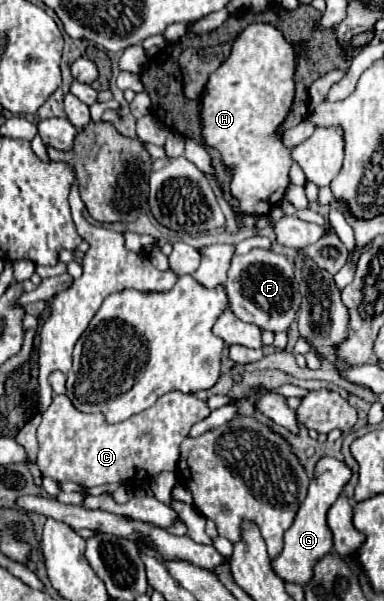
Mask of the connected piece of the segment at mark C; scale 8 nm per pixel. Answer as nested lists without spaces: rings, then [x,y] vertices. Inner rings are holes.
[[[169,392],[141,414],[135,414],[119,424],[109,424],[103,414],[79,412],[69,402],[69,396],[61,394],[55,396],[51,406],[43,412],[43,422],[37,430],[37,466],[43,476],[55,480],[71,480],[93,486],[121,482],[127,488],[137,490],[143,484],[149,484],[153,476],[177,470],[181,442],[187,438],[189,428],[207,416],[207,402],[193,398],[193,394]]]

